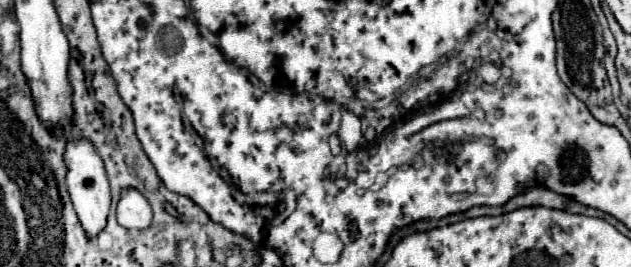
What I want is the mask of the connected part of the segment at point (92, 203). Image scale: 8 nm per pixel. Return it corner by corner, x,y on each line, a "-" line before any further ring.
75,140
67,144
65,152
65,162
67,162
67,188
71,194
71,202
75,206
75,212
79,216
79,222
89,238
95,238
103,232
107,226
107,216
109,216
109,202
111,202
111,192
109,192
109,180
105,174
103,160
95,152
93,144
89,140

